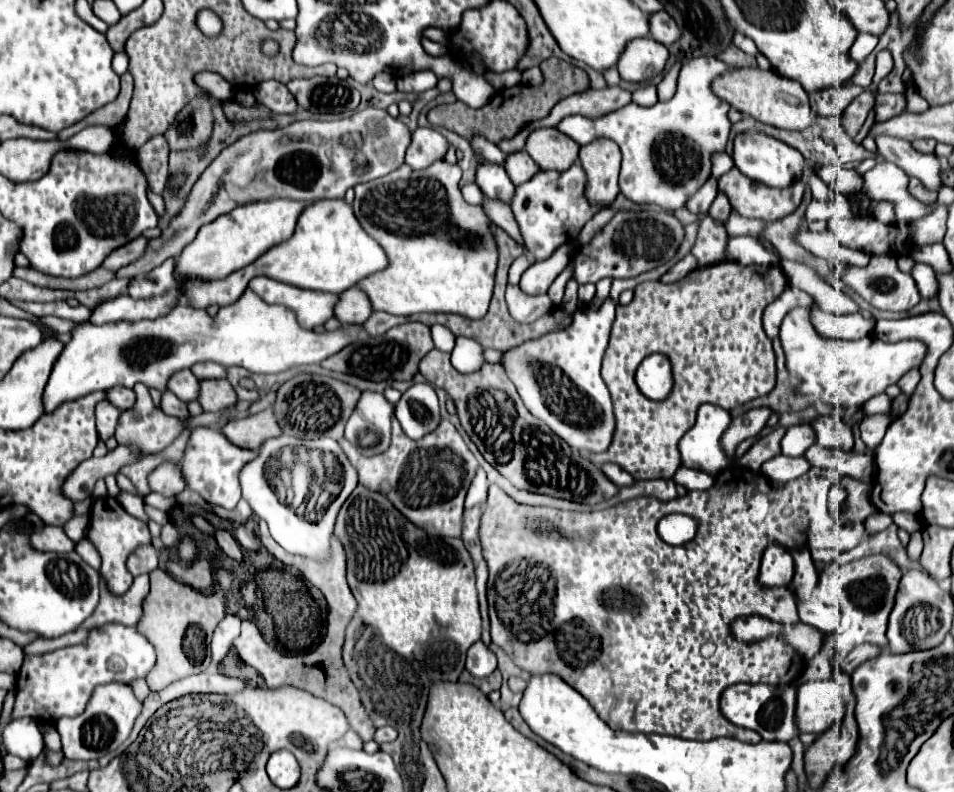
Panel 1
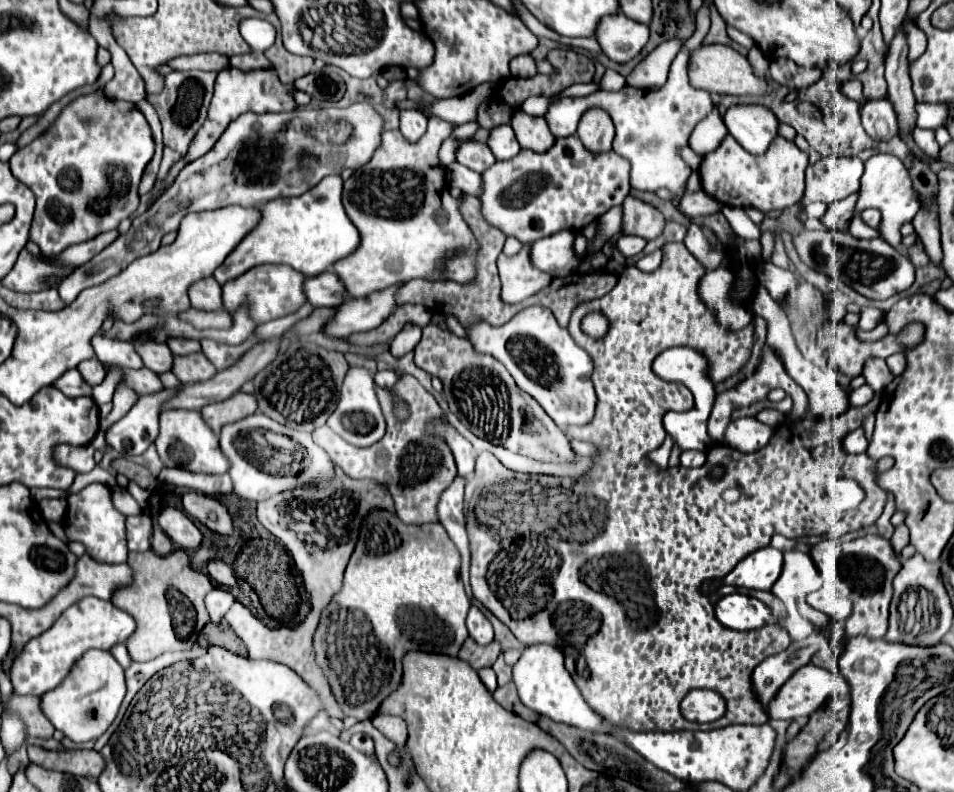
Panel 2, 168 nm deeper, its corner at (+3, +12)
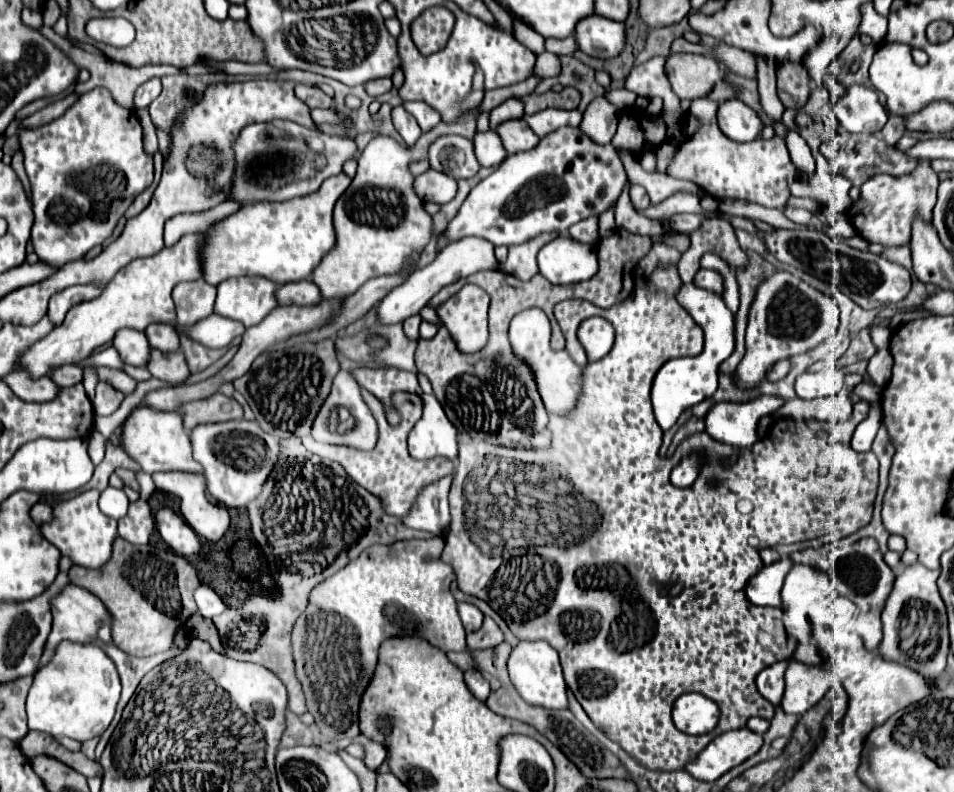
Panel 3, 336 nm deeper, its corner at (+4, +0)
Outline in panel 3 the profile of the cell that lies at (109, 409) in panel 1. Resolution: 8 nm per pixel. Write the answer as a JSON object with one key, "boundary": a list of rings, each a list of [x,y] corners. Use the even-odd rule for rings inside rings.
{"boundary":[[[12,371],[4,377],[4,381],[24,401],[46,403],[46,401],[56,399],[58,393],[60,393],[60,387],[50,377],[38,379],[38,383],[30,383],[30,379],[26,379],[26,375],[14,375],[14,371]]]}

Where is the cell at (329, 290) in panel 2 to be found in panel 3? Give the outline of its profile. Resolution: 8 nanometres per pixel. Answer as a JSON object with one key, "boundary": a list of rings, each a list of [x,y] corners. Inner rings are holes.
{"boundary":[[[286,283],[278,289],[278,301],[280,305],[300,305],[300,307],[312,307],[322,301],[320,289],[312,283]]]}

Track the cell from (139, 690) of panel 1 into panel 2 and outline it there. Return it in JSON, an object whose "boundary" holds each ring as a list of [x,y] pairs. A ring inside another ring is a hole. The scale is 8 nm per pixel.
{"boundary":[[[124,644],[115,645],[111,649],[110,652],[115,657],[115,659],[118,661],[118,663],[123,667],[124,670],[127,669],[127,667],[129,667],[132,660]]]}

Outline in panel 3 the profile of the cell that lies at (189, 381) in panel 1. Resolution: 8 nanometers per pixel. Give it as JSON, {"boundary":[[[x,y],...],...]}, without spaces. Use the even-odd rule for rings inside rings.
{"boundary":[[[118,331],[118,335],[114,337],[112,345],[118,349],[120,357],[124,363],[134,365],[134,367],[146,367],[150,361],[150,343],[146,333],[138,333],[138,331]]]}

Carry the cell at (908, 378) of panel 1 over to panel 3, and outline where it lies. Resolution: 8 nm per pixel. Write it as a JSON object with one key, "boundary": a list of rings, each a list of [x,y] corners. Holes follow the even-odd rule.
{"boundary":[[[888,349],[876,351],[876,355],[868,361],[868,375],[874,381],[874,385],[884,387],[890,381],[892,375],[892,355]]]}

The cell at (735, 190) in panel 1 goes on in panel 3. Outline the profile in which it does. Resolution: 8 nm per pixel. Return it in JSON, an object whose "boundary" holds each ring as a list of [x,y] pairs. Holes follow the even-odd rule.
{"boundary":[[[718,125],[700,127],[688,141],[680,143],[676,157],[668,167],[668,175],[696,183],[714,199],[742,199],[768,209],[782,209],[790,199],[790,183],[794,181],[794,163],[782,137],[756,139],[754,143],[730,141]]]}

